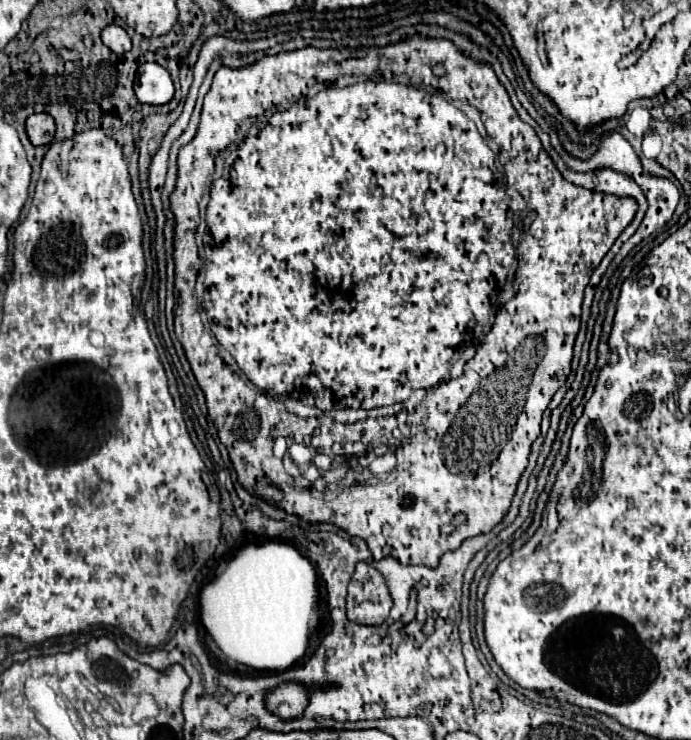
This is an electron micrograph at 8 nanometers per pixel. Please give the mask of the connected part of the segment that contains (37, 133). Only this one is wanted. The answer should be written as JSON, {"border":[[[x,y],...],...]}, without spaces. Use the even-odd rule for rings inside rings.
{"border":[[[33,114],[27,118],[27,136],[33,146],[49,144],[55,134],[55,122],[49,114]]]}

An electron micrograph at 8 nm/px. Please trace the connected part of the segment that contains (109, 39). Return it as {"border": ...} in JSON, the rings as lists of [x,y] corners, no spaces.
{"border":[[[109,24],[101,32],[101,38],[103,38],[105,46],[109,46],[115,54],[123,54],[123,52],[129,52],[131,50],[131,38],[127,36],[127,32],[121,26]]]}

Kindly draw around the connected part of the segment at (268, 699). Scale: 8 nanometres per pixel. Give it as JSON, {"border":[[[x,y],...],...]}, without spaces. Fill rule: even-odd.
{"border":[[[283,682],[277,688],[265,692],[265,706],[271,714],[283,718],[283,720],[293,720],[299,718],[309,704],[309,686],[303,682]]]}

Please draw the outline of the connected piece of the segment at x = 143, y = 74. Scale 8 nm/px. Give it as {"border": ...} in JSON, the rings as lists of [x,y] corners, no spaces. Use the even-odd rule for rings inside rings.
{"border":[[[147,62],[139,68],[139,76],[135,82],[135,96],[139,102],[161,106],[173,98],[173,92],[173,80],[163,66]]]}

